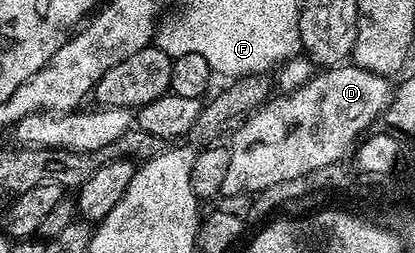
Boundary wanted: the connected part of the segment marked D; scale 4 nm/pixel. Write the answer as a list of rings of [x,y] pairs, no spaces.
[[[341,65],[313,74],[309,83],[293,91],[277,94],[277,99],[269,98],[235,128],[236,136],[228,147],[230,169],[226,173],[223,194],[251,196],[278,182],[293,180],[319,166],[343,160],[344,154],[348,150],[351,152],[357,140],[369,130],[367,127],[379,115],[381,118],[387,112],[394,90],[393,84],[388,83],[391,83],[389,76],[370,73],[355,65]]]

